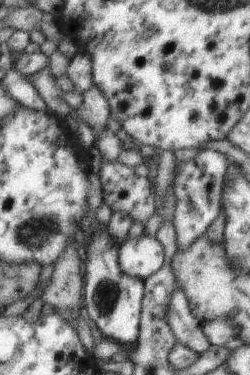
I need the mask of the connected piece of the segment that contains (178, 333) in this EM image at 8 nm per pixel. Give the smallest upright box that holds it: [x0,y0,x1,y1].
[167,288,211,354]

